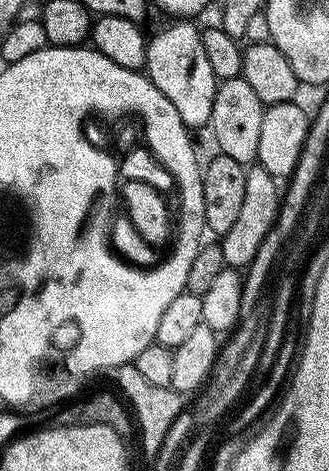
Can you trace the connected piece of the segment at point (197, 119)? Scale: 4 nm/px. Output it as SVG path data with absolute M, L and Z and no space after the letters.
M179 18L173 24L167 24L147 42L147 62L145 75L169 102L181 114L181 122L188 129L206 129L211 123L213 114L213 94L215 93L216 78L213 69L209 67L209 57L205 55L202 31L194 28L192 21Z

